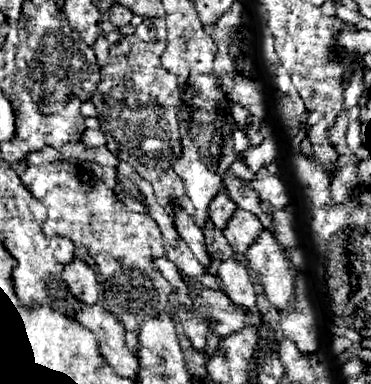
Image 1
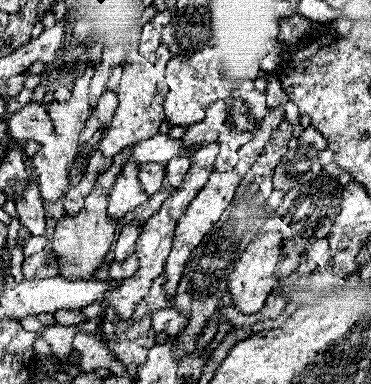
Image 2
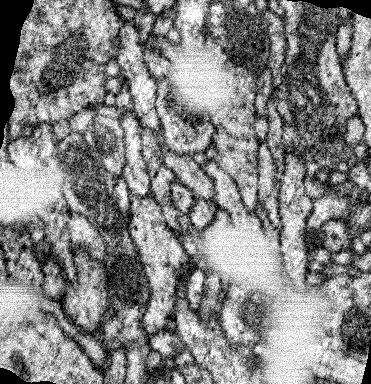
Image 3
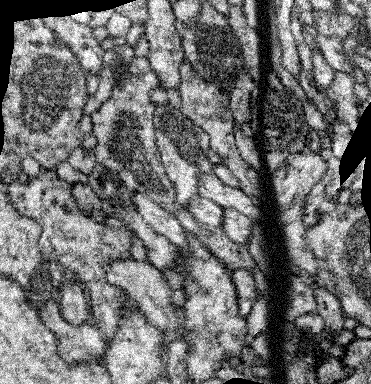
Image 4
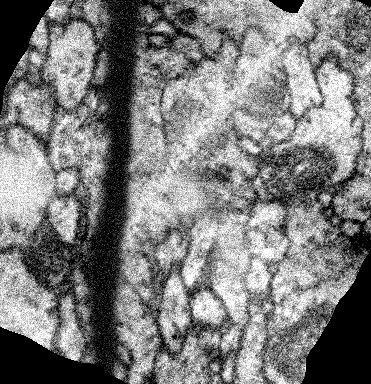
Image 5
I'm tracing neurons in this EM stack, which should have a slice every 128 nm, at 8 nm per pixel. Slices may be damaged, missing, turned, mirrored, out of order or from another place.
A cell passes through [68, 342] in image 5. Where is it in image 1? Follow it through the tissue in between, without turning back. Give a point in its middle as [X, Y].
[106, 329]

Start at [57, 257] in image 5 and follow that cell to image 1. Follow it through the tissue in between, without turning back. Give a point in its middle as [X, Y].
[14, 217]

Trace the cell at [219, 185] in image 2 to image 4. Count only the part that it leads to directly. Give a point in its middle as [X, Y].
[218, 335]

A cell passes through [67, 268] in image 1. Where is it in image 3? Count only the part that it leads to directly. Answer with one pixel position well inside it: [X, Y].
[54, 282]

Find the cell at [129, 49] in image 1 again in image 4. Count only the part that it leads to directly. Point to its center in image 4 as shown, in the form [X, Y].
[127, 144]

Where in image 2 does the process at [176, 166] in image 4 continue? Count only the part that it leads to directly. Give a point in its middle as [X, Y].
[227, 125]

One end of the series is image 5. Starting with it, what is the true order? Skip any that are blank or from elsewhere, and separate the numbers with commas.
5, 1, 4, 3, 2

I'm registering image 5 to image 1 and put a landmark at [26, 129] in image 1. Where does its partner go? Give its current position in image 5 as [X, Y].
[93, 70]

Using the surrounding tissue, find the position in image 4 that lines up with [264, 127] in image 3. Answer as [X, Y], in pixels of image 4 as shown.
[244, 119]

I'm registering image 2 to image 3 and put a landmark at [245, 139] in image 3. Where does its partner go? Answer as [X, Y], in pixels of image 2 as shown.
[124, 109]

